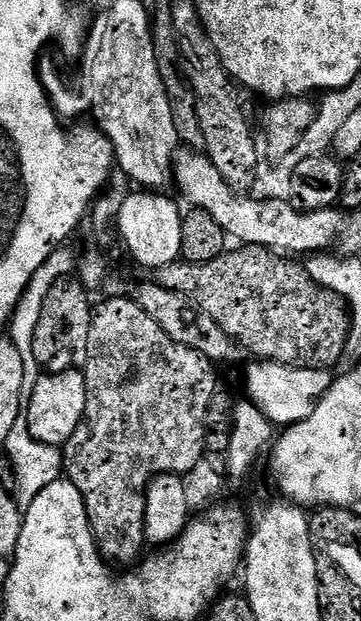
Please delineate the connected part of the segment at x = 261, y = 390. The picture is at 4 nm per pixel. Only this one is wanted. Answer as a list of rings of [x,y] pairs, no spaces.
[[[259,361],[247,373],[248,400],[277,427],[288,427],[309,418],[333,385],[334,374],[323,369],[293,369],[277,362]]]

